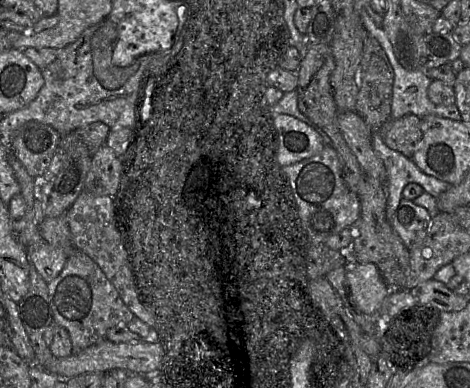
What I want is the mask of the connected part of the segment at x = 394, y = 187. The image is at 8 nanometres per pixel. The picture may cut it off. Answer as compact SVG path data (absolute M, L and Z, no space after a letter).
M379 132L373 133L372 147L382 160L387 172L386 217L390 222L403 198L402 192L407 184L417 183L436 198L451 187L451 184L421 171L411 158L389 148Z

